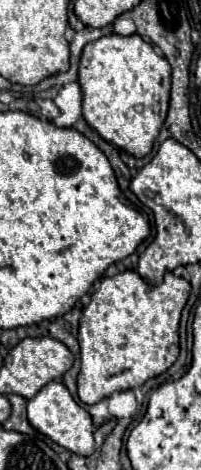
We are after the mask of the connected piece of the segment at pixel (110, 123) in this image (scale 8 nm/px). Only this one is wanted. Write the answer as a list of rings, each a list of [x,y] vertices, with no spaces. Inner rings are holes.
[[[107,35],[85,45],[79,63],[83,117],[105,141],[135,155],[151,153],[169,107],[171,65],[141,35]]]

